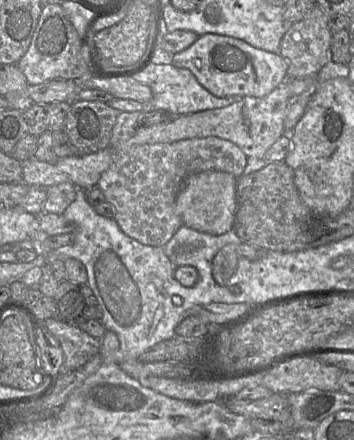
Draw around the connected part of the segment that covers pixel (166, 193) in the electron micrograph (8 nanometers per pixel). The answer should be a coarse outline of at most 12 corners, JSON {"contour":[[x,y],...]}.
{"contour":[[121,112],[98,186],[127,236],[163,247],[187,178],[239,177],[248,156],[215,136],[130,144]]}

